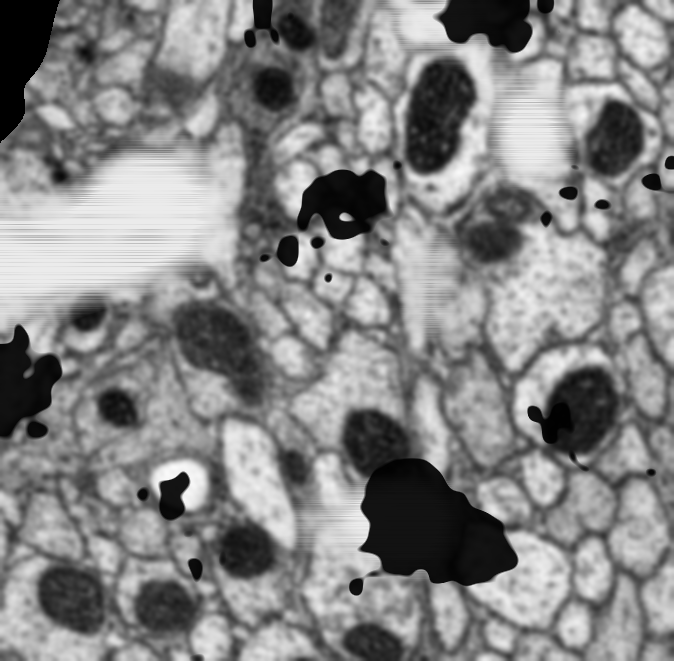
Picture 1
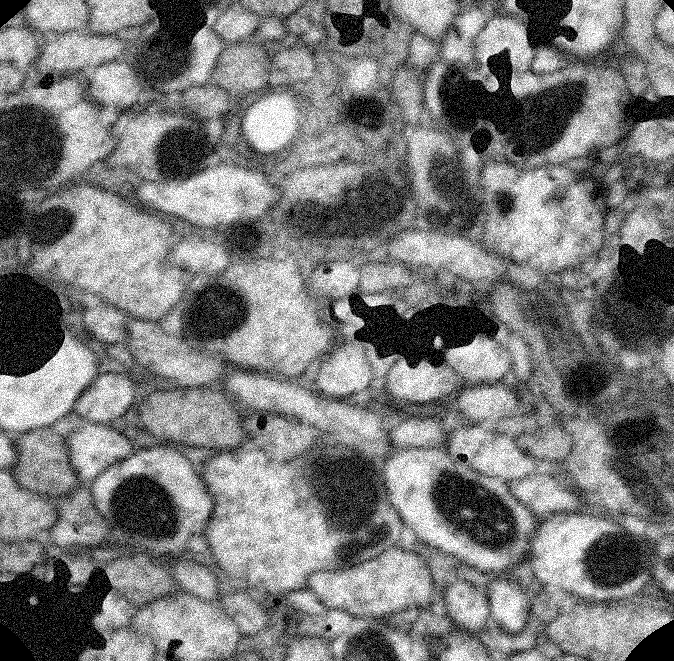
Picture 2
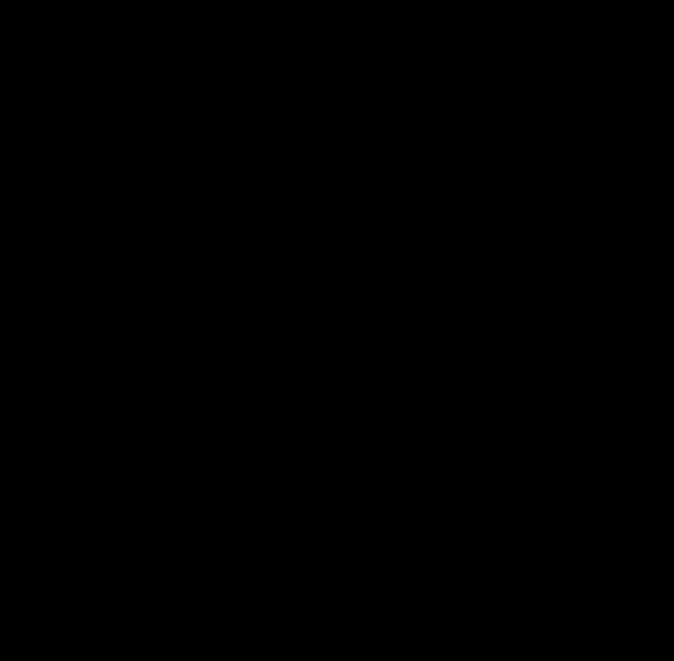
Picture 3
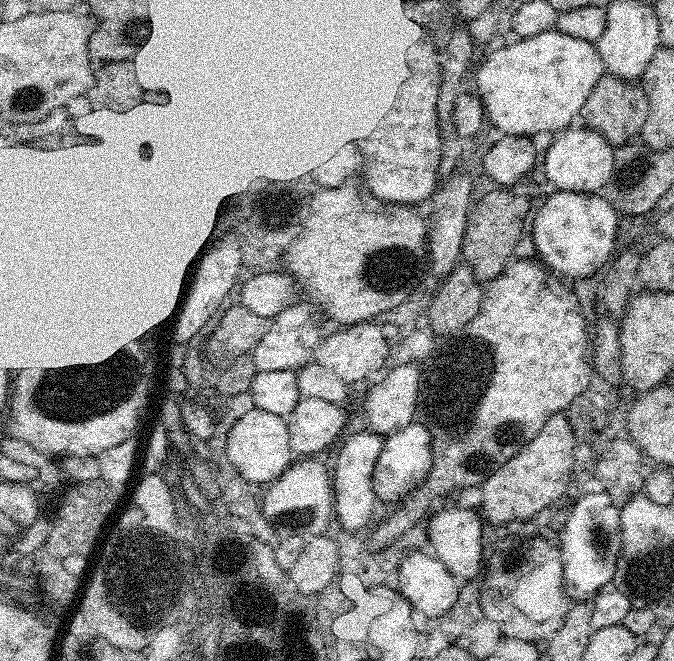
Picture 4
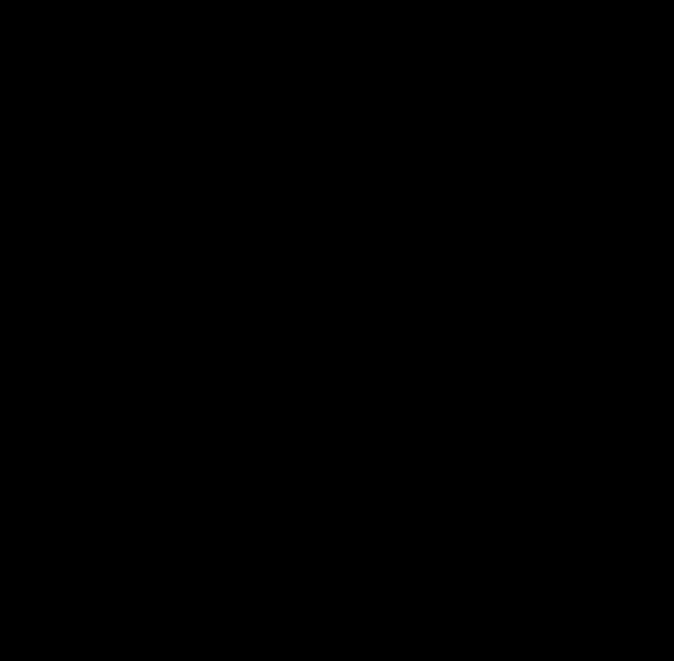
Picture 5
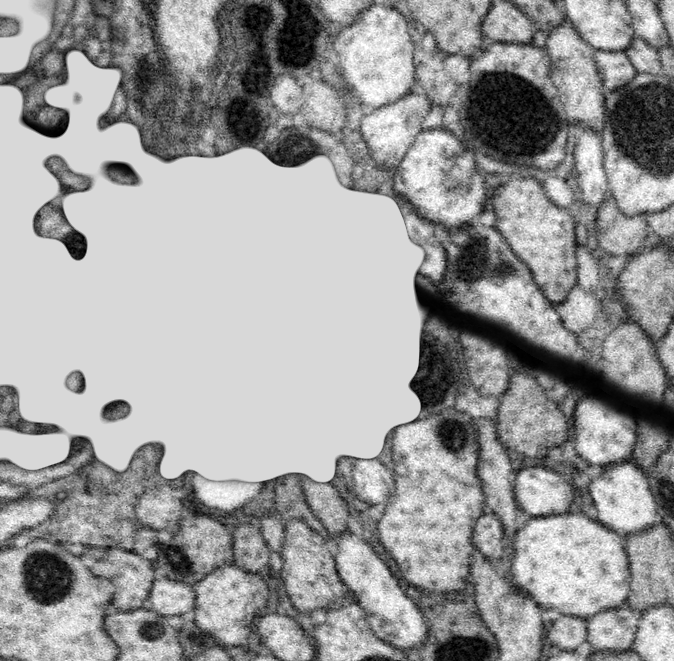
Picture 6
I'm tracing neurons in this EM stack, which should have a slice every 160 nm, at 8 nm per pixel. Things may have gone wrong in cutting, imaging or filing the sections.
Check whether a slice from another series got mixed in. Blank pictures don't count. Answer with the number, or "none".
none

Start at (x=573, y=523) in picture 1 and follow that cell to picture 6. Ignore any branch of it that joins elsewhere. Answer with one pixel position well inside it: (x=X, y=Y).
(x=655, y=574)

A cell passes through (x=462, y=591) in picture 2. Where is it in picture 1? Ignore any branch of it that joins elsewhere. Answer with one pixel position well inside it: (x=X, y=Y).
(x=542, y=79)

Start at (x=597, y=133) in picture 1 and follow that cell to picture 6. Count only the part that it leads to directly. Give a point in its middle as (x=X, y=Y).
(x=587, y=153)

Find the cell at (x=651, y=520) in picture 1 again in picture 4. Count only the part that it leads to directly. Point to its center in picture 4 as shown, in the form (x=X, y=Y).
(x=673, y=85)

